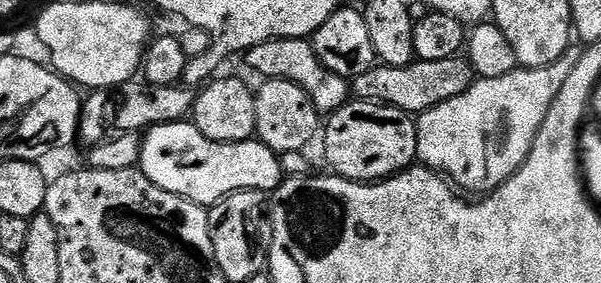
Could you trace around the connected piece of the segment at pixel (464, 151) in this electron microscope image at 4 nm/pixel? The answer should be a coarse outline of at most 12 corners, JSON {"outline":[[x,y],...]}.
{"outline":[[584,50],[476,80],[417,117],[418,160],[490,195]]}

